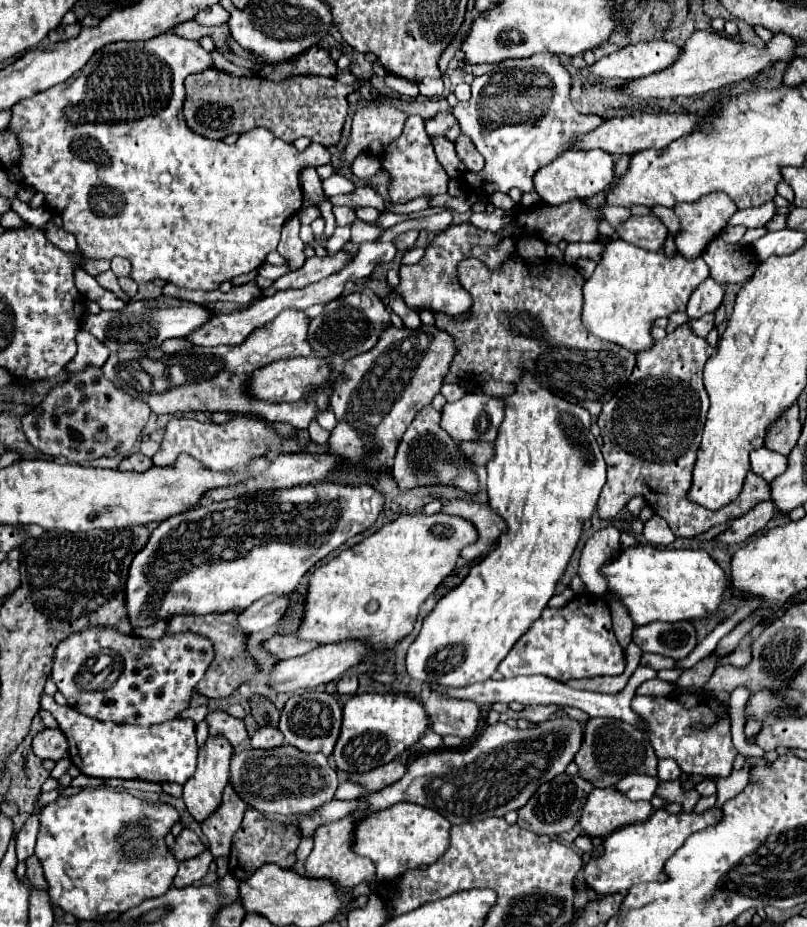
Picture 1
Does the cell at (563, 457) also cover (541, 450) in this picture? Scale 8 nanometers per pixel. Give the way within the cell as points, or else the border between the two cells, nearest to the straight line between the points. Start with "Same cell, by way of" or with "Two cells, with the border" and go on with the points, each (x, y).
Same cell, by way of (553, 449)

